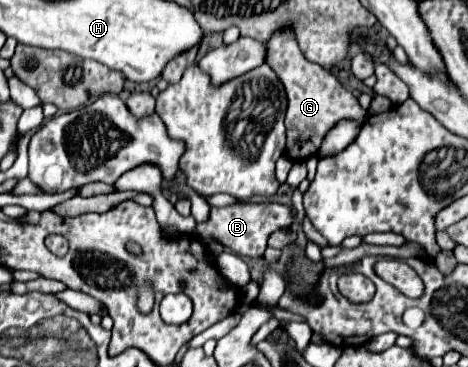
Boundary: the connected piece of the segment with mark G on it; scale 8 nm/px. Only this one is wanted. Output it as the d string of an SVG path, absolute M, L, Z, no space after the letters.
M283 26L275 30L275 34L267 40L265 48L267 48L265 62L277 72L277 78L283 82L283 88L287 92L289 106L287 106L285 126L287 126L287 156L289 158L303 160L311 154L317 154L327 130L331 130L343 118L349 118L355 122L367 120L369 112L361 108L359 100L351 92L347 92L331 72L303 58L295 42L295 32L291 26Z

